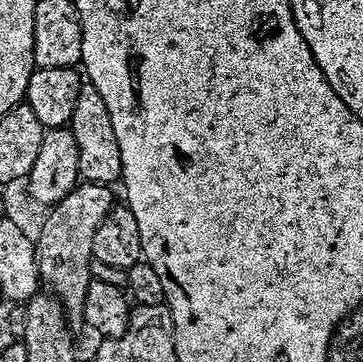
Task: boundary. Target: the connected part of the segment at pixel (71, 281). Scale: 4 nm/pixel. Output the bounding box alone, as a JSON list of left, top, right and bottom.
[35,185,116,327]

